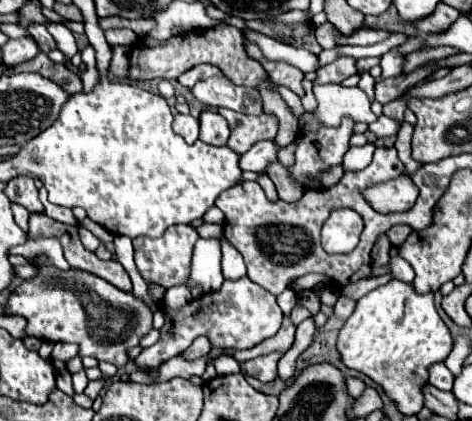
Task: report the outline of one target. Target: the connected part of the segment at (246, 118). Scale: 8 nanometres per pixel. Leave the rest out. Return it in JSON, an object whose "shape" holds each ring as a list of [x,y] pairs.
{"shape":[[[223,107],[219,109],[219,113],[227,119],[229,129],[231,129],[227,147],[231,147],[231,151],[239,155],[249,151],[257,141],[273,139],[277,133],[277,119],[273,115],[253,117],[253,115],[241,115]]]}

